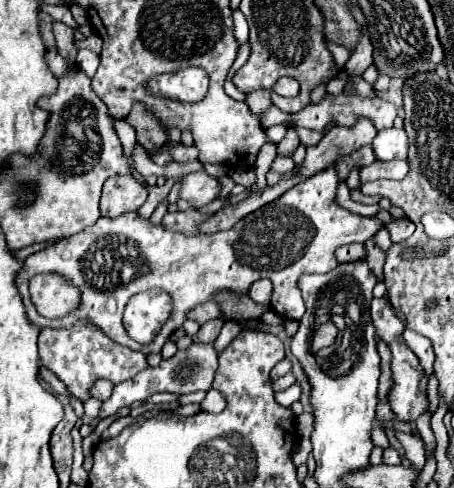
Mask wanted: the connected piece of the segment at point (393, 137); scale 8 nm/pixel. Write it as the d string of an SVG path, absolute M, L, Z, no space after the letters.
M390 128L390 130L378 132L372 146L378 160L406 160L408 138L404 130Z

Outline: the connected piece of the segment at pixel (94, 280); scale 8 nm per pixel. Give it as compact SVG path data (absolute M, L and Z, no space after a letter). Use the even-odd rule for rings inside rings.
M330 164L316 176L292 186L272 204L248 214L234 228L212 236L184 236L180 232L166 230L164 226L152 226L148 220L138 220L136 212L128 212L114 220L98 218L96 224L78 232L76 236L64 238L54 246L30 254L14 282L26 306L28 318L38 328L62 330L72 328L76 320L84 320L98 326L112 342L144 354L160 352L170 332L182 326L190 308L210 300L220 290L246 294L250 284L258 278L268 278L274 284L274 312L278 312L282 318L300 320L306 308L302 294L296 288L296 280L308 272L330 272L338 266L334 254L338 246L366 242L380 232L380 228L384 228L384 222L380 222L376 216L358 216L338 206L338 182L336 164ZM38 272L58 272L76 282L84 292L80 312L74 312L64 320L44 320L36 312L28 294L28 280ZM124 272L130 276L128 282L122 278ZM148 288L166 288L174 308L158 336L150 344L140 344L124 330L122 312L126 302L136 292Z

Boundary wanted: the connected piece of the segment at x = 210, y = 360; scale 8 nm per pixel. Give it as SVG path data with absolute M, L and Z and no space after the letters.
M194 340L186 350L178 350L172 358L162 360L160 366L142 370L134 378L114 386L112 396L102 406L102 418L116 414L118 408L130 406L132 402L146 400L154 392L172 392L172 394L182 396L182 394L192 394L192 392L198 392L198 390L210 390L216 368L218 368L218 352L214 348L214 342L198 342L198 340Z

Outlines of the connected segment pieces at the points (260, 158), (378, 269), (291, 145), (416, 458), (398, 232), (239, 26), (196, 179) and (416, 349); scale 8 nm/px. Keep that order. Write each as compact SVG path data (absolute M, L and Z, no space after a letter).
M269 138L268 142L266 142L266 144L264 144L264 146L262 146L260 149L255 164L255 173L257 179L255 186L253 187L254 191L261 191L267 186L265 174L269 171L271 163L277 156L276 149L276 144L274 144Z
M364 244L366 246L366 262L372 268L372 272L378 276L378 281L383 281L382 266L386 260L386 252L380 250L376 244Z
M287 129L286 136L282 138L282 142L278 142L278 156L290 156L300 144L298 136L294 129Z
M398 432L396 438L402 442L404 450L406 450L406 458L410 460L412 468L416 468L416 472L422 472L424 468L424 444L418 436L410 436L410 434L404 434L404 432Z
M396 220L396 222L390 222L386 228L388 228L390 238L392 238L394 244L396 242L404 242L414 232L414 224L410 220Z
M238 8L232 10L232 18L234 18L234 34L236 34L238 42L242 44L242 42L248 38L248 24L246 24L246 18L244 18L244 14L242 14Z
M192 172L180 180L180 198L188 200L192 208L210 204L218 192L218 180L210 178L206 172Z
M408 328L404 330L404 340L406 340L406 344L412 348L412 352L418 356L420 366L422 366L426 378L430 378L430 376L432 376L432 364L434 364L432 342L430 342L426 336L422 336L422 334L414 332L414 330L408 330Z

